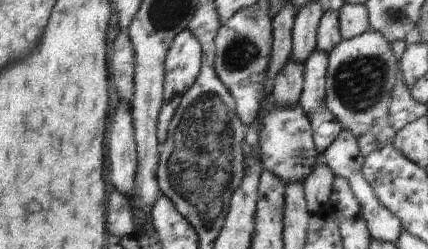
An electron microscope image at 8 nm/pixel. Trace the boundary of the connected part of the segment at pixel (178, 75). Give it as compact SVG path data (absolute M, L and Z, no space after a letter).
M188 29L172 39L164 65L162 106L158 116L157 139L160 144L168 138L172 116L180 100L194 84L201 69L202 46Z

